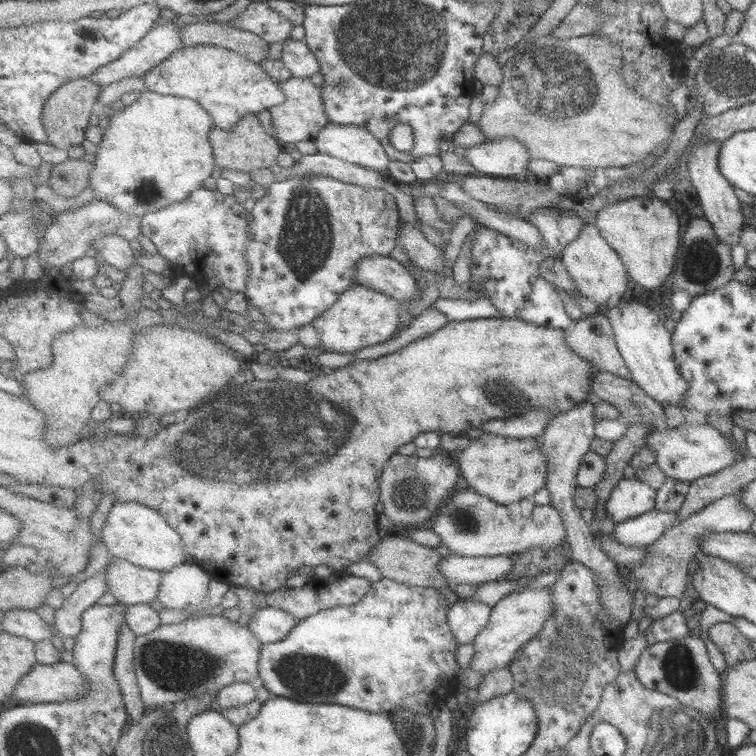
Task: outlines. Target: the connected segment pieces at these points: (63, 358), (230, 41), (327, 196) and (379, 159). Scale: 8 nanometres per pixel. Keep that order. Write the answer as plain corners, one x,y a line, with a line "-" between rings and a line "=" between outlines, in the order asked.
120,321
115,324
119,328
84,328
80,326
71,332
58,336
53,343
54,363
46,369
29,371
21,382
26,392
26,398
31,400
41,412
45,410
45,418
48,420
44,439
50,446
69,446
80,440
84,440
84,430
92,421
93,409
102,401
101,393
113,384
128,365
132,353
134,336
142,330
140,324
131,321
=
199,21
180,28
180,34
182,47
213,45
233,50
257,63
279,56
277,48
258,34
228,24
=
320,174
297,175
287,180
276,180
267,188
267,193
263,197
250,205
250,209
254,219
252,226
250,226
247,262
252,268
252,280
250,280
246,297
252,305
261,310
265,322
277,330
299,329
306,324
313,323
319,315
328,311
349,287
359,283
354,279
354,274
356,266
359,266
361,260
365,260
367,256
391,256
393,248
397,246
398,230
403,220
400,206
393,193
386,192
383,188
365,188
355,184
347,184
345,181
337,180
335,177
=
330,123
313,141
319,153
374,171
386,173
391,162
381,141
364,127

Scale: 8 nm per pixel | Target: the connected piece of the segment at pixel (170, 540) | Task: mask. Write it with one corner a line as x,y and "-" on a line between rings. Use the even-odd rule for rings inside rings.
115,502
109,511
103,528
103,540
111,558
119,557
133,564
168,571
187,563
186,545
183,537
169,525
158,510
139,502

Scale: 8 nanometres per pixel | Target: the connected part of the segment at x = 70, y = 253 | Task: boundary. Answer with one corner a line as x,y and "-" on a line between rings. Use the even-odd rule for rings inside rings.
94,198
88,204
79,206
79,209
72,208
60,213
56,221
48,226
46,242
37,251
37,261
44,268
44,272
50,272
53,267
67,266
85,256
98,238
118,234
127,240
133,240
141,233
141,216
130,216
114,204

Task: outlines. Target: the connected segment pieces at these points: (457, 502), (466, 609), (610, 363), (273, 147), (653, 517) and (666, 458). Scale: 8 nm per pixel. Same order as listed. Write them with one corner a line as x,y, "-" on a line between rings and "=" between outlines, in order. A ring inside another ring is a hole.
470,488
454,494
436,513
426,528
437,533
442,544
461,556
514,555
531,547
553,548
569,540
561,513
552,505
536,506
535,512
527,518
513,514
506,505
498,504
=
458,600
448,612
448,621
459,644
473,644
488,625
493,609
485,603
=
602,313
588,314
579,319
573,330
567,331
568,343
572,349
585,357
595,368
619,378
632,380
626,364
614,343
614,336
607,317
=
255,113
246,115
233,130
215,128
210,132
216,163
219,168
229,168
243,172
253,172
261,168
271,168
277,164
279,154
289,149
276,136
270,136
261,126
=
645,512
613,526
611,537
623,546
649,546
679,522
676,512
=
689,420
677,427
666,426
664,429
653,429
645,437
644,447
653,453
654,464
661,469
666,478
687,484
701,476
719,472
746,456
736,449
737,446
731,450
729,441
726,441
720,432
711,425
707,423
699,425

